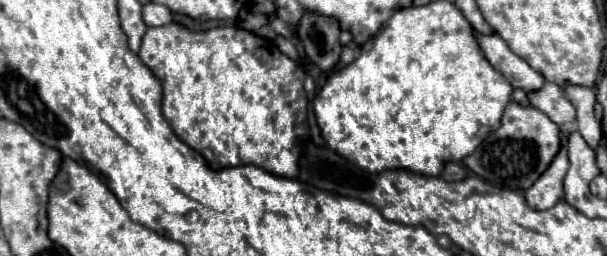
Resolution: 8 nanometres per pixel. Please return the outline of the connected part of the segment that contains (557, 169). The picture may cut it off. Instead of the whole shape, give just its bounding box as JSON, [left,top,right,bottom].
[525,134,569,210]

